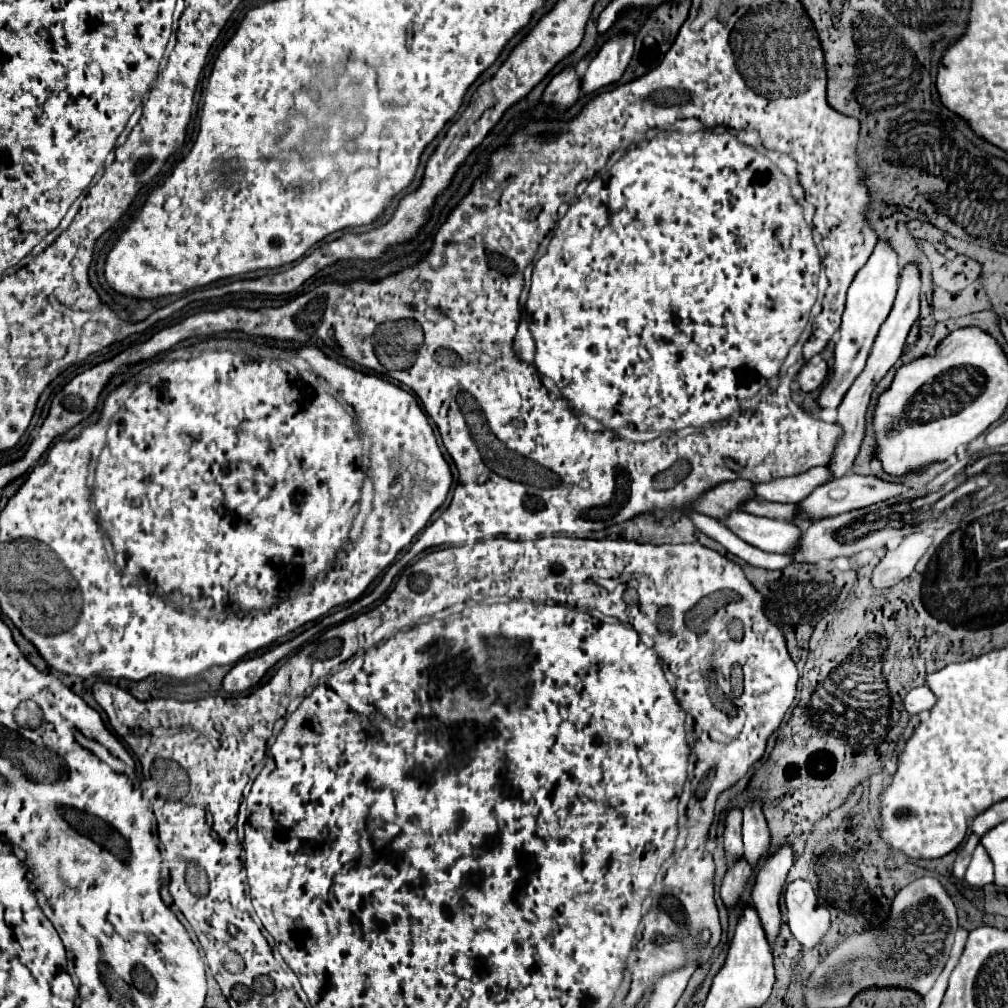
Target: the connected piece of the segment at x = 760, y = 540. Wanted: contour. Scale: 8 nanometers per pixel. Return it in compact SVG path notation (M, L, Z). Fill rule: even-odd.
M735 511L723 523L749 545L763 551L771 551L771 553L795 551L803 535L803 529L797 527L795 523L767 519L767 517L751 515L745 511Z

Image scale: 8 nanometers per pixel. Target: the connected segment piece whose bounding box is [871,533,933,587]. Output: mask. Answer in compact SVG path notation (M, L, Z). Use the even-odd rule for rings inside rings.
M913 533L905 537L899 547L887 551L887 555L875 567L871 581L875 587L893 587L915 571L915 565L925 555L933 539L925 533Z

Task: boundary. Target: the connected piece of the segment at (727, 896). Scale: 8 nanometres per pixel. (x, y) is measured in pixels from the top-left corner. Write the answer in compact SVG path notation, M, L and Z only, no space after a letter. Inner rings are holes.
M739 859L737 863L729 865L729 871L721 885L721 899L727 909L733 909L739 903L741 893L743 893L751 875L753 875L753 869L747 865L745 859Z

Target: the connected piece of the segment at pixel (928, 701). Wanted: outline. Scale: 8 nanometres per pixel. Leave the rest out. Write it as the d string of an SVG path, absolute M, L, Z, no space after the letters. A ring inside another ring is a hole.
M921 685L921 687L915 687L913 691L909 691L909 695L905 697L903 703L905 703L905 709L911 715L919 715L923 711L933 709L933 705L935 705L935 693L931 689L927 689L927 685Z

